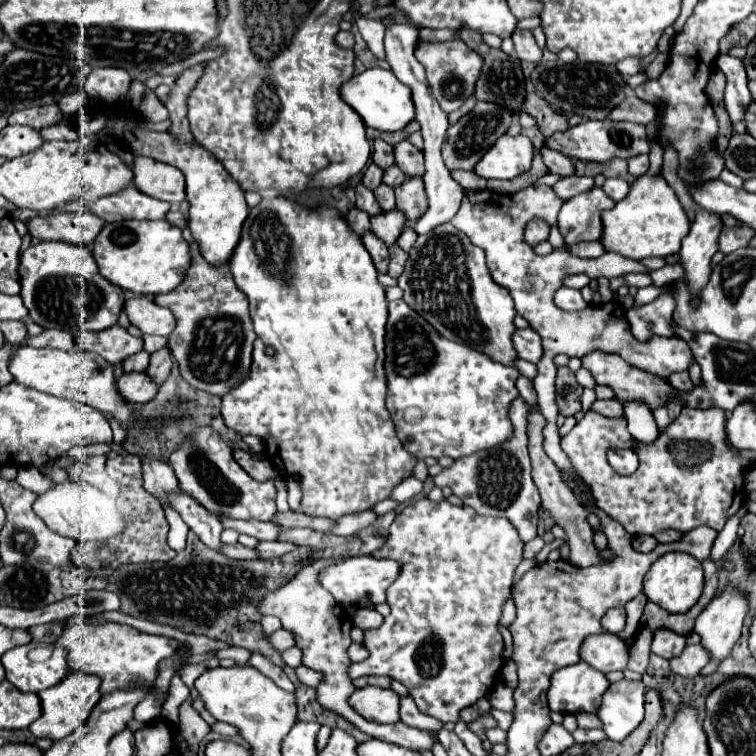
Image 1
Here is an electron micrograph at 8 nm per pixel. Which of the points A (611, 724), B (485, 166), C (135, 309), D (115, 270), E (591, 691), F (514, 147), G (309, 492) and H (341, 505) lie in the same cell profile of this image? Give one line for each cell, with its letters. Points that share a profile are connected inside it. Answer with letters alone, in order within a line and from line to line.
A
B F
C
D
E
G H

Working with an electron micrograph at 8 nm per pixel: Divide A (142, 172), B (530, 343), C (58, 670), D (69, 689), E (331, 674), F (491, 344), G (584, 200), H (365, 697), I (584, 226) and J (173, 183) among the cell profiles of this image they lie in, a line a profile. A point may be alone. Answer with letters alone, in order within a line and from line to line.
A J
B
C
D
E
F
G I
H

